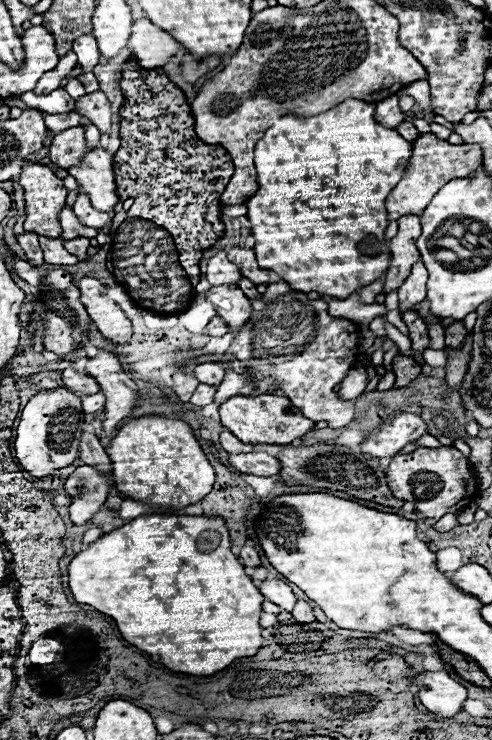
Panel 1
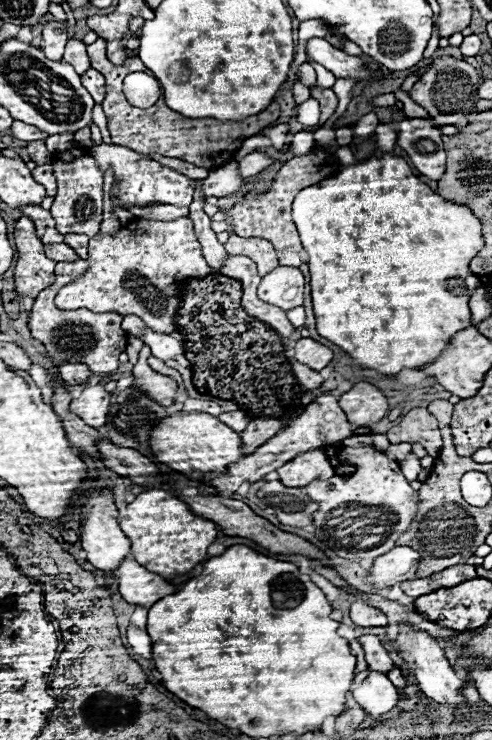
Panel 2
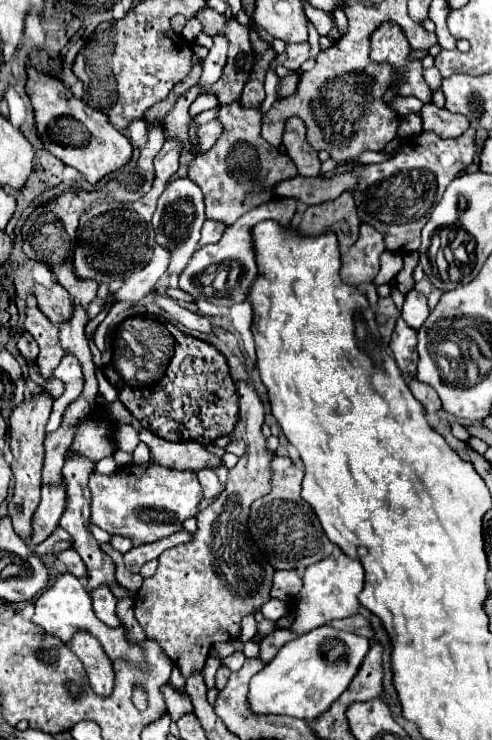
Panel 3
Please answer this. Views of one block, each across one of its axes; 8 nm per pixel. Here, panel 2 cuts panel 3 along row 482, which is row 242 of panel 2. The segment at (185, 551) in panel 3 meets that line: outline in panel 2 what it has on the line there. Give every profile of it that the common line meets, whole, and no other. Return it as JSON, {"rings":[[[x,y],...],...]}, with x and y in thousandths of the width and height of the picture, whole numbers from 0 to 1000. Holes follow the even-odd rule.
{"rings":[[[467,316],[463,327],[455,330],[463,343],[488,343],[508,346],[524,357],[528,373],[541,373],[541,368],[553,368],[565,359],[561,341],[553,330],[537,322],[492,322],[484,316]]]}

